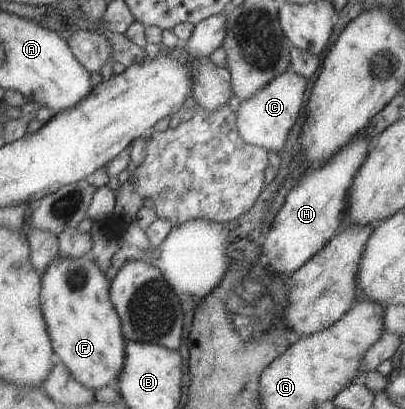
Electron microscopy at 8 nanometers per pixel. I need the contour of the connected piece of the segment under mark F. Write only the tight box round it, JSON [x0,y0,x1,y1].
[39,255,125,391]

